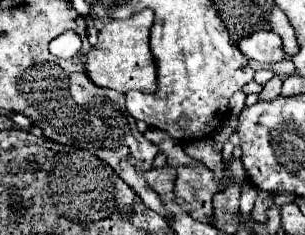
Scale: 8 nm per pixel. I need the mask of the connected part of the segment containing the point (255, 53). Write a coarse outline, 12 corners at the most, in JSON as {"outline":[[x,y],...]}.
{"outline":[[257,31],[237,43],[247,59],[285,59],[273,31]]}

